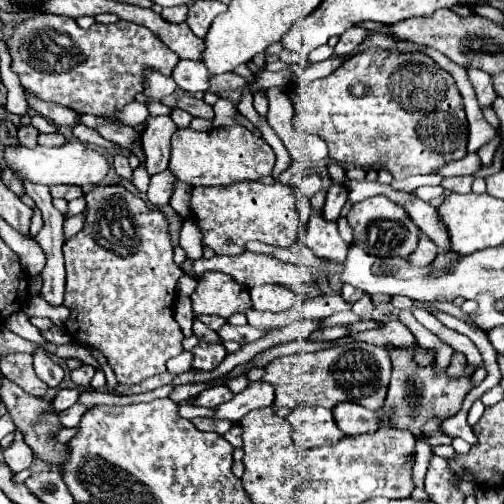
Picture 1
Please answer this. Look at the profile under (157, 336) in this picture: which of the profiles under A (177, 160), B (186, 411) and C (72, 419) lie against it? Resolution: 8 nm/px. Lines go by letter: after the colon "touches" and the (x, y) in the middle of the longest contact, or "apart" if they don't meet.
A: apart
B: apart
C: apart

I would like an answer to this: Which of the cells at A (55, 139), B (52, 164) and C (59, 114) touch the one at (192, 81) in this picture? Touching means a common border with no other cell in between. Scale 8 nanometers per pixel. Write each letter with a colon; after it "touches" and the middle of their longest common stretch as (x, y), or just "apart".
A: apart
B: apart
C: apart

